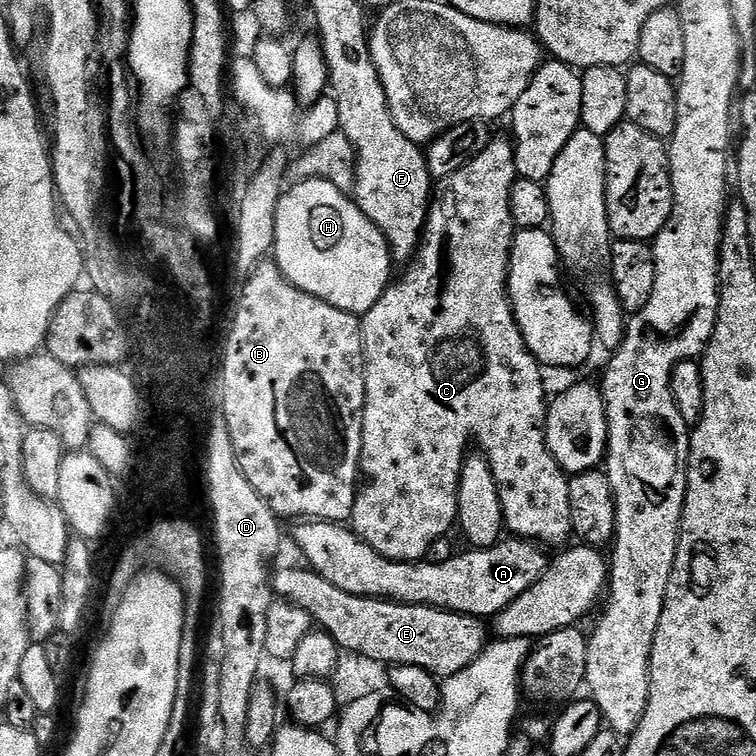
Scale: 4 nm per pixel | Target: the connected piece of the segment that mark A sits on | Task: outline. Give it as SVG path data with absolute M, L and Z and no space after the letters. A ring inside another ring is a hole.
M309 520L295 525L296 544L300 552L305 556L307 567L317 572L330 586L338 586L338 590L346 590L346 594L355 596L372 596L376 600L392 600L396 604L421 604L431 608L441 608L447 612L457 612L467 616L478 616L481 618L494 618L514 598L526 594L538 578L548 568L549 557L544 556L545 549L541 545L523 538L504 538L499 544L492 548L479 550L467 550L461 556L452 556L441 564L428 564L429 562L403 562L400 560L387 560L380 556L361 540L351 527L340 522L329 522L326 520Z

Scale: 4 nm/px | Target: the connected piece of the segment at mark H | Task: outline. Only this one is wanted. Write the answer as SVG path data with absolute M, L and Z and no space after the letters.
M301 180L293 183L293 185L292 189L289 187L283 193L283 196L280 197L280 204L277 206L276 225L274 226L275 264L282 270L284 277L298 290L302 290L319 300L325 300L326 303L338 310L346 310L347 312L355 312L357 314L368 312L370 306L374 306L374 302L378 302L378 298L382 298L382 294L387 290L390 281L393 279L392 267L394 267L394 261L386 238L380 233L378 226L374 226L374 222L370 222L370 218L366 218L366 214L362 214L362 210L357 206L355 199L349 193L338 190L338 186L334 186L325 180Z

